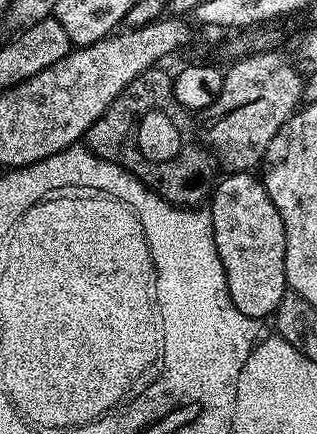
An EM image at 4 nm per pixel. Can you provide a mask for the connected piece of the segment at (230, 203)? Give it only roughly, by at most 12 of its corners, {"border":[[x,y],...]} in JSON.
{"border":[[261,177],[208,202],[226,291],[245,319],[288,292],[284,220]]}

